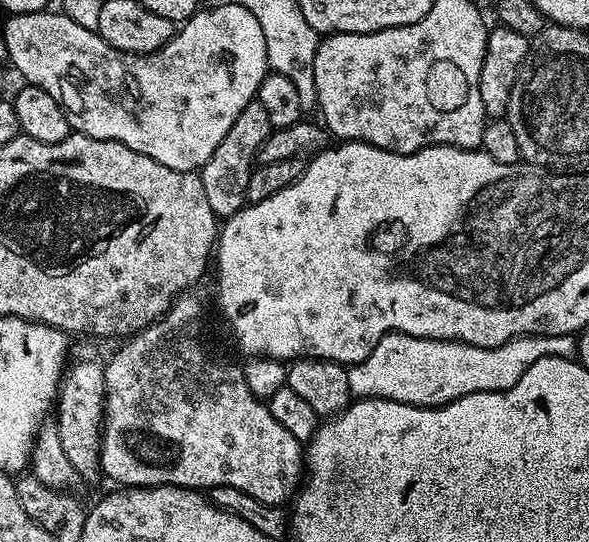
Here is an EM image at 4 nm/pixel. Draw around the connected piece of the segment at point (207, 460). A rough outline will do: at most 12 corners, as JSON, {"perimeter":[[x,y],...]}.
{"perimeter":[[182,294],[105,364],[101,472],[284,505],[303,444]]}

